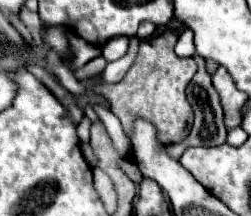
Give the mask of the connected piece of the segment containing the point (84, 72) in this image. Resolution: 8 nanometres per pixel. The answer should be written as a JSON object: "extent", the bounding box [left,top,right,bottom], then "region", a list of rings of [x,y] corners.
{"extent":[74,55,106,79],"region":[[[100,55],[100,57],[96,57],[96,59],[92,59],[92,61],[88,61],[84,67],[80,67],[80,69],[76,69],[74,71],[74,75],[76,75],[76,79],[90,79],[90,77],[96,77],[96,75],[100,75],[102,71],[104,71],[104,67],[106,67],[106,61],[104,61],[104,57]]]}

